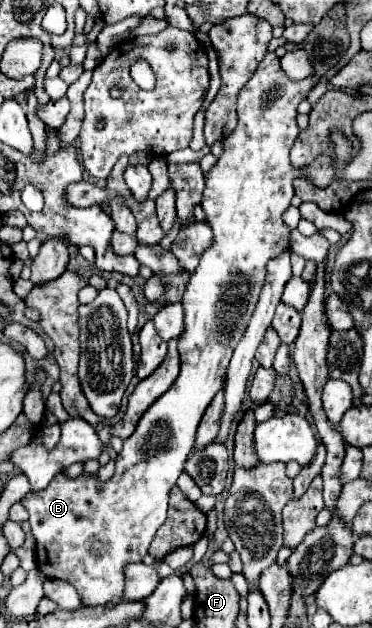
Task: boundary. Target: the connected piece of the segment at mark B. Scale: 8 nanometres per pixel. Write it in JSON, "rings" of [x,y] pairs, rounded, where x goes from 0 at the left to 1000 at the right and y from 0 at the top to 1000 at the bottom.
{"rings":[[[715,86],[710,96],[699,99],[694,111],[677,118],[677,124],[661,131],[661,137],[645,143],[640,150],[640,201],[624,207],[624,213],[602,223],[602,242],[597,248],[586,252],[581,264],[570,264],[554,277],[548,277],[548,287],[554,287],[554,299],[548,299],[548,312],[543,312],[543,331],[548,331],[548,341],[554,341],[554,354],[559,360],[570,363],[575,369],[575,382],[570,382],[570,392],[554,395],[554,401],[543,404],[538,411],[538,420],[532,427],[522,430],[522,436],[511,439],[511,449],[500,455],[500,465],[495,465],[495,475],[489,475],[489,487],[495,487],[495,497],[500,497],[500,506],[495,506],[495,532],[478,545],[478,557],[484,557],[484,599],[473,602],[473,608],[457,615],[457,621],[446,627],[435,627],[425,637],[414,637],[398,653],[376,662],[371,675],[366,675],[366,685],[349,697],[333,701],[333,713],[328,720],[312,726],[312,748],[306,748],[306,758],[285,768],[269,768],[258,755],[215,755],[210,761],[183,761],[172,752],[167,755],[151,755],[145,764],[118,777],[118,780],[102,780],[102,783],[75,783],[54,799],[59,806],[75,812],[81,818],[81,838],[86,838],[86,850],[97,857],[97,898],[102,898],[102,908],[118,911],[124,917],[134,920],[161,920],[161,924],[177,924],[188,927],[210,946],[215,946],[215,955],[220,955],[220,965],[280,965],[285,959],[323,959],[328,955],[328,939],[333,939],[333,904],[355,895],[382,895],[382,889],[398,882],[398,869],[419,850],[419,844],[441,834],[441,828],[449,825],[452,815],[452,783],[457,777],[473,771],[478,758],[495,752],[495,736],[511,723],[511,717],[522,713],[522,697],[527,697],[527,682],[532,682],[532,672],[554,653],[554,646],[570,640],[575,627],[597,618],[597,599],[613,586],[613,576],[618,576],[618,564],[629,561],[629,551],[640,548],[640,541],[651,538],[651,525],[661,525],[661,513],[672,510],[672,500],[683,497],[683,481],[694,481],[694,468],[704,462],[704,449],[710,449],[710,439],[715,439],[715,417],[737,408],[747,408],[758,398],[774,395],[774,373],[780,373],[780,363],[769,360],[769,354],[758,350],[758,341],[763,334],[780,328],[780,318],[790,312],[790,283],[801,283],[801,271],[785,264],[774,245],[780,245],[780,236],[790,229],[790,223],[801,220],[801,197],[796,197],[796,172],[801,166],[823,156],[823,150],[844,140],[844,127],[839,124],[823,124],[823,127],[806,127],[806,131],[785,131],[763,121],[758,108],[753,108],[753,96],[742,86]]]}

